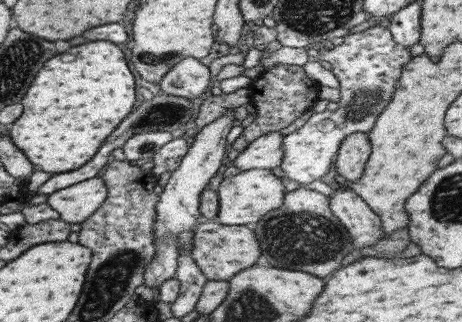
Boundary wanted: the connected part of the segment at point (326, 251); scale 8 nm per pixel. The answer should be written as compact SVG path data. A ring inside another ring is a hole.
M296 189L283 193L283 203L278 209L264 213L258 223L251 225L256 241L260 245L260 255L266 259L268 267L304 271L316 277L324 277L338 269L342 257L353 247L348 233L329 208L329 199L308 189Z

